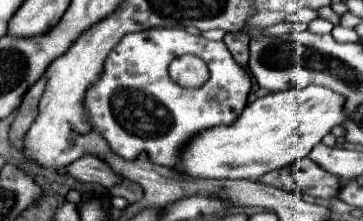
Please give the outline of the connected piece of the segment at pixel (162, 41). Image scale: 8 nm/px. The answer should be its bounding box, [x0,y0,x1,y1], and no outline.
[83,27,249,169]

